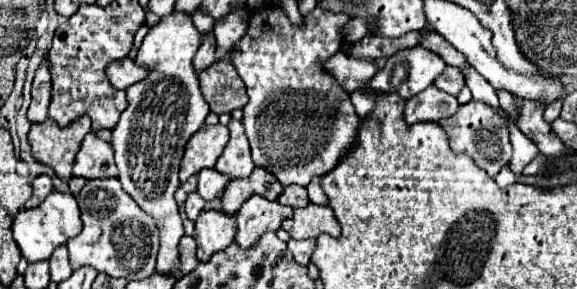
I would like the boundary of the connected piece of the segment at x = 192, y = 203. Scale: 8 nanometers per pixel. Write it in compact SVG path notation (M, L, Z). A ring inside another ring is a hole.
M197 192L189 194L189 198L187 198L187 202L185 202L185 214L187 214L187 218L189 218L191 222L195 222L197 216L201 214L203 206L205 206L205 200L203 200Z

